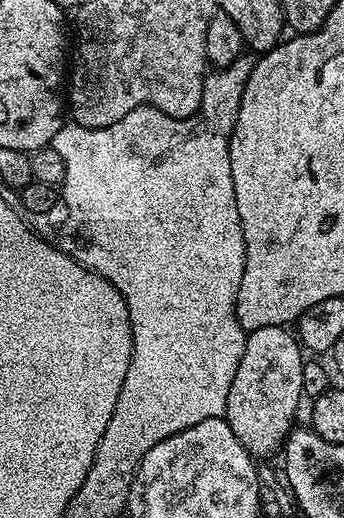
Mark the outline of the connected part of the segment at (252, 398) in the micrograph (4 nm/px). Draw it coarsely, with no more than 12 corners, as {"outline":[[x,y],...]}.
{"outline":[[284,326],[250,331],[224,418],[254,458],[276,453],[303,400]]}

